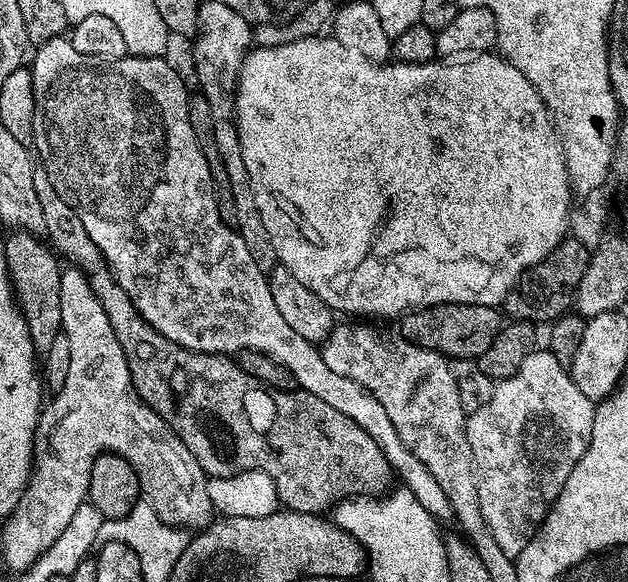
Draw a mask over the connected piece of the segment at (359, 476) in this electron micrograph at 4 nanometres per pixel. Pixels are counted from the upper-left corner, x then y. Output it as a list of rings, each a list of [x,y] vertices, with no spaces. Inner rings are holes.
[[[38,175],[34,179],[34,191],[38,191],[38,199],[44,202],[42,227],[44,231],[48,231],[49,238],[47,237],[47,240],[51,242],[55,252],[69,266],[79,269],[80,272],[86,275],[86,279],[90,283],[94,295],[98,295],[98,303],[102,303],[102,311],[106,311],[106,319],[110,319],[110,327],[114,327],[114,335],[118,335],[118,343],[122,343],[122,351],[126,355],[126,363],[130,367],[130,375],[132,376],[132,382],[138,391],[138,395],[176,432],[178,439],[182,439],[182,443],[186,443],[186,447],[190,447],[190,455],[194,455],[194,459],[198,459],[198,463],[204,468],[204,472],[209,477],[233,477],[244,472],[246,469],[261,469],[263,473],[270,475],[270,479],[276,484],[277,502],[283,508],[293,509],[296,513],[323,514],[325,511],[331,510],[341,502],[349,499],[372,499],[377,495],[384,495],[389,492],[390,486],[388,484],[391,483],[392,477],[394,481],[392,464],[386,459],[382,447],[354,419],[350,419],[342,411],[336,411],[334,407],[330,407],[330,403],[322,403],[322,399],[318,399],[318,395],[308,393],[305,389],[299,387],[295,389],[269,389],[268,386],[263,385],[258,379],[246,375],[246,371],[242,371],[240,364],[233,360],[231,356],[223,353],[196,353],[193,349],[187,349],[163,337],[153,325],[147,325],[144,322],[142,315],[134,307],[130,295],[126,295],[126,291],[122,291],[122,287],[116,282],[116,276],[112,273],[112,268],[108,266],[108,260],[104,258],[100,248],[90,239],[90,235],[86,235],[86,227],[82,227],[82,219],[78,219],[78,215],[72,210],[70,203],[65,201],[63,196],[50,195],[50,186],[47,177]]]

